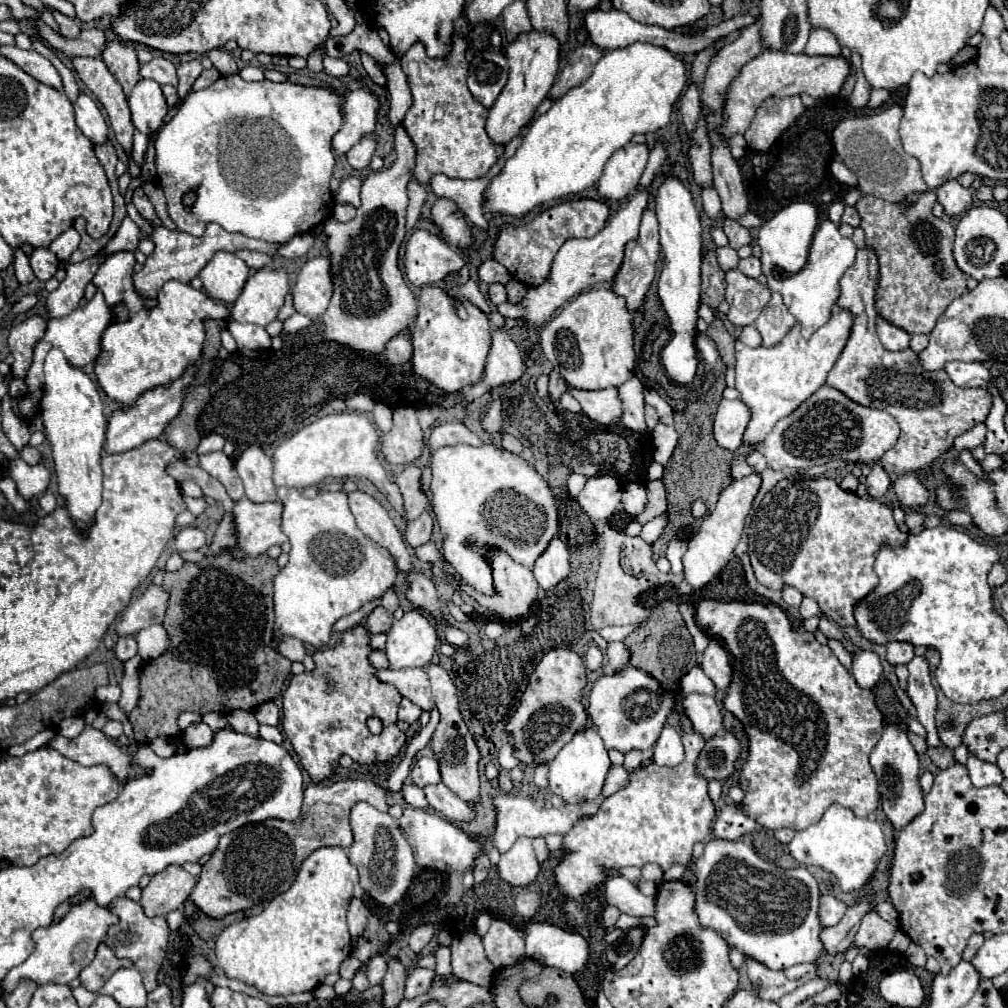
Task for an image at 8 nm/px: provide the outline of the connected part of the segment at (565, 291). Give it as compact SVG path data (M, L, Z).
M640 191L606 223L606 227L598 235L590 239L576 239L576 237L568 239L556 253L548 279L538 287L530 287L520 303L506 301L498 305L498 313L506 319L516 319L516 321L522 319L526 329L542 327L552 317L552 313L564 305L564 301L576 297L578 293L590 289L596 283L614 279L624 257L624 245L632 239L638 239L638 225L646 209L646 203L648 203L648 193Z

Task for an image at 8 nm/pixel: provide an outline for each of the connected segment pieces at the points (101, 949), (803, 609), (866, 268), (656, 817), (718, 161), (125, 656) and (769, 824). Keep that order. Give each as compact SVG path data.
M100 943L94 961L80 973L80 983L88 991L96 993L114 975L114 971L118 971L120 967L127 968L131 966L133 966L132 961L129 959L118 959L112 949L108 949L104 943Z
M808 597L802 601L802 605L798 607L798 611L800 611L800 615L802 615L804 619L808 619L808 617L814 617L814 615L822 615L822 611L820 611L818 603L816 603L814 599L808 599Z
M872 249L858 251L854 265L850 265L840 279L838 307L854 315L854 325L840 353L836 365L828 373L826 385L838 389L858 405L882 409L900 423L898 443L886 451L880 459L888 473L928 473L934 459L948 451L954 439L974 425L984 423L992 407L992 395L986 389L960 389L956 387L944 369L926 371L914 351L890 353L882 347L876 335L876 311L874 291L878 279L878 257Z
M692 731L682 735L682 743L686 757L680 765L658 767L650 763L632 771L626 787L606 797L596 815L578 819L572 831L564 835L564 857L554 869L554 881L562 897L560 909L570 927L592 927L600 921L602 901L592 891L600 889L608 871L648 863L658 863L662 871L668 871L674 863L686 865L690 861L694 843L710 839L716 811L708 797L706 777L696 773L696 759L704 739Z
M712 133L712 145L714 145L712 151L714 187L722 199L722 211L730 219L740 219L750 211L740 169L728 149L728 143L714 133Z
M122 637L122 639L118 639L118 643L116 643L116 647L114 647L114 655L116 655L122 663L126 663L126 661L132 659L132 657L136 657L138 651L136 651L136 641L134 641L134 637Z
M708 599L696 607L696 623L712 639L724 641L734 659L734 675L724 695L724 707L744 725L748 735L750 753L740 769L740 789L744 791L742 811L772 831L784 827L794 831L806 829L832 803L854 809L858 817L874 813L880 805L880 795L868 755L882 737L884 723L872 691L858 687L830 647L820 645L812 633L794 631L788 615L778 605Z

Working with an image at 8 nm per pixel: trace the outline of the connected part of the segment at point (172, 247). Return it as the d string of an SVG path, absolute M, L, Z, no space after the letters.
M208 223L204 237L192 237L192 235L188 235L188 233L182 233L182 231L170 231L170 229L166 229L166 227L158 227L150 239L154 241L156 247L154 247L152 255L146 259L142 271L132 275L134 291L138 291L138 295L142 295L144 303L146 303L146 309L152 309L152 307L158 305L156 295L158 295L160 287L162 287L166 281L176 279L176 281L182 281L182 283L190 283L190 281L204 269L204 265L212 259L212 255L214 255L216 251L236 253L236 251L240 251L240 249L252 249L252 251L260 251L260 253L274 255L276 249L280 247L280 245L274 245L274 243L250 239L250 237L246 237L246 235L240 235L240 233L228 233L228 231L224 231L218 223Z

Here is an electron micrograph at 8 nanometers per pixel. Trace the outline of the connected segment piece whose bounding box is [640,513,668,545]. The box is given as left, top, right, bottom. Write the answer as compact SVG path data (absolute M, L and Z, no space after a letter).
M662 513L660 517L654 517L654 519L648 521L646 525L642 525L640 537L642 537L646 543L652 545L652 543L662 535L662 531L664 531L666 525L668 525L668 513Z

